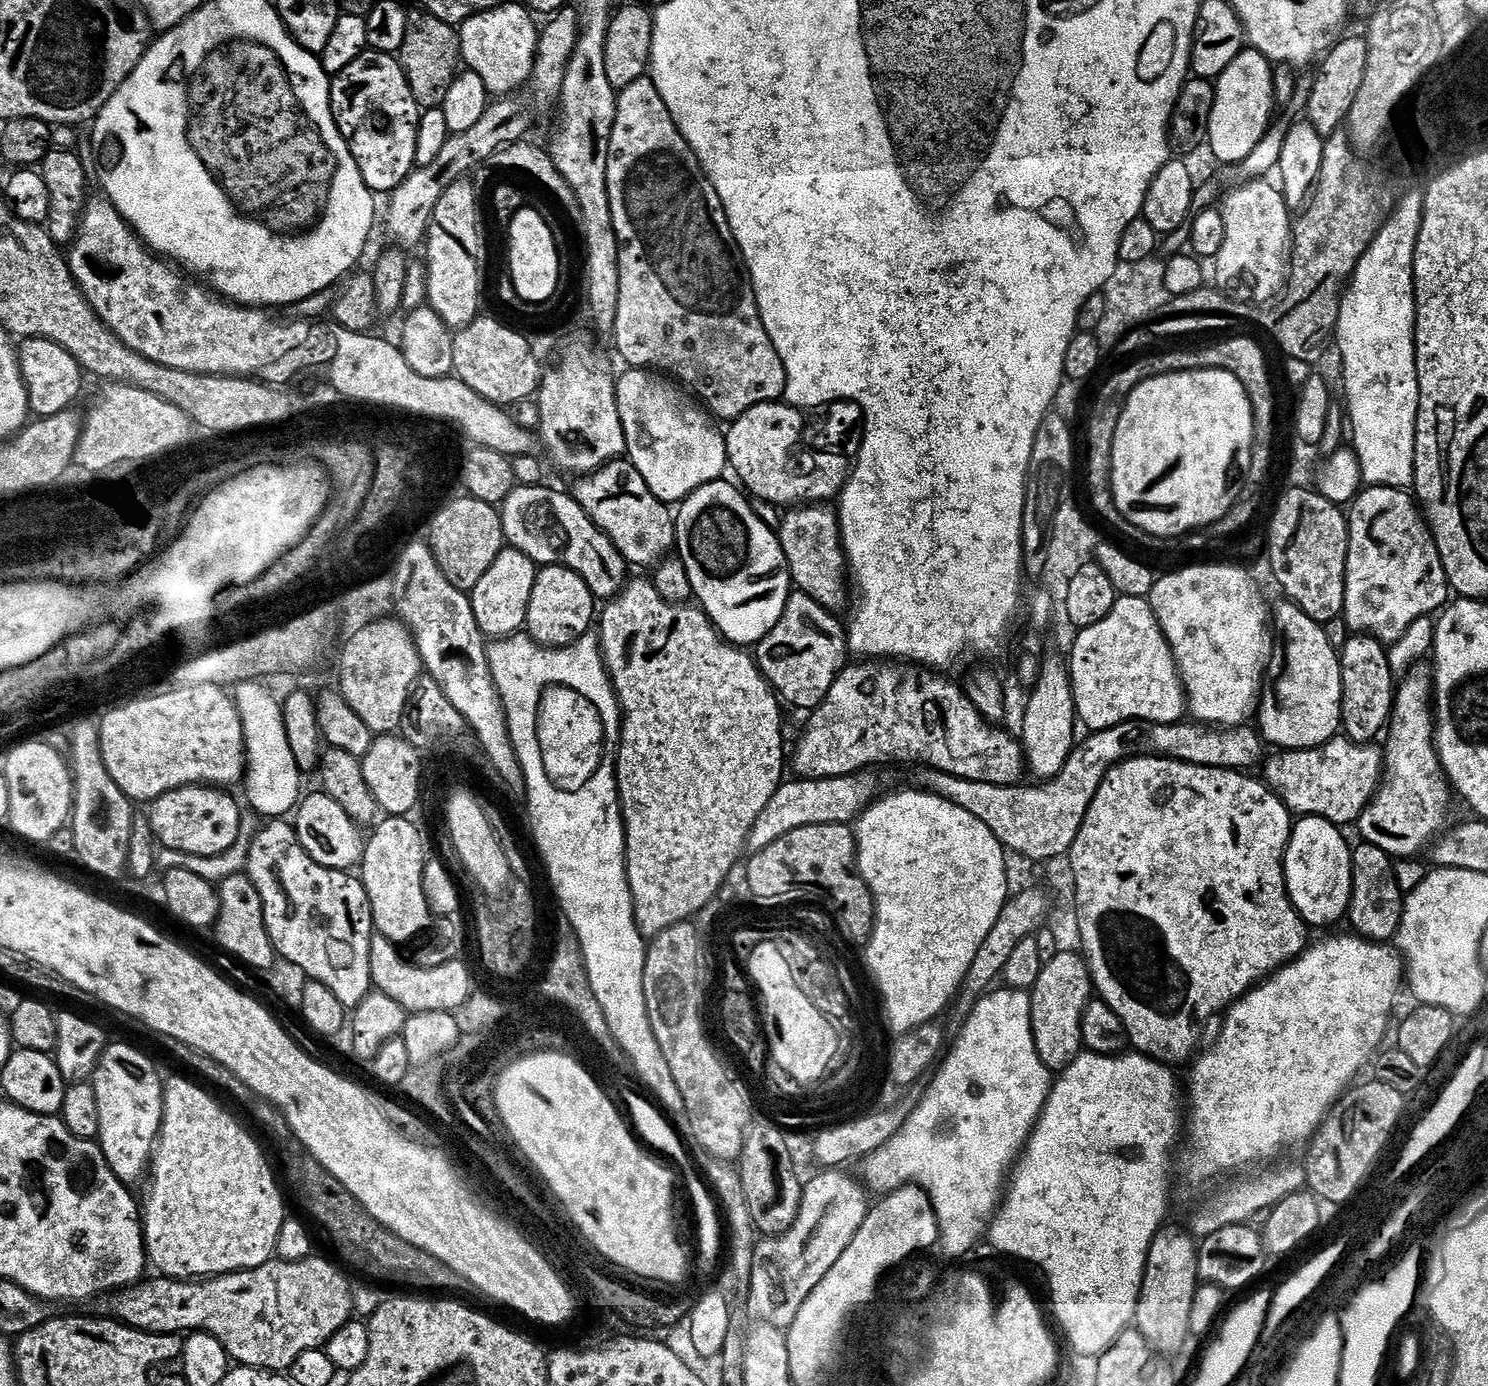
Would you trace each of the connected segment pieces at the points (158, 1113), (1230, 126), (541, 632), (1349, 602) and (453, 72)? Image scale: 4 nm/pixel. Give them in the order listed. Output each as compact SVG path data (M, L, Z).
M109 1043L104 1055L95 1065L94 1087L97 1094L97 1122L99 1124L98 1143L110 1170L120 1180L133 1182L144 1176L148 1168L148 1159L153 1159L154 1149L160 1139L160 1133L164 1126L164 1090L165 1081L160 1081L160 1072L156 1064L144 1052L131 1048L128 1044Z
M1245 48L1221 76L1217 77L1208 141L1219 165L1243 162L1266 135L1276 108L1273 67L1273 63L1260 51Z
M549 564L537 571L534 590L530 594L526 628L533 639L547 644L549 648L566 648L587 637L584 635L592 628L596 607L598 601L583 577L560 564Z
M1368 486L1352 501L1350 510L1352 513L1349 511L1346 516L1348 557L1344 575L1342 620L1352 627L1353 633L1374 636L1385 645L1392 646L1405 639L1407 628L1419 616L1439 613L1449 603L1448 575L1442 566L1442 558L1432 536L1432 529L1428 527L1417 501L1407 491Z
M420 8L409 11L406 41L399 50L398 59L415 102L422 110L443 107L449 89L458 77L460 57L459 33L453 25Z

